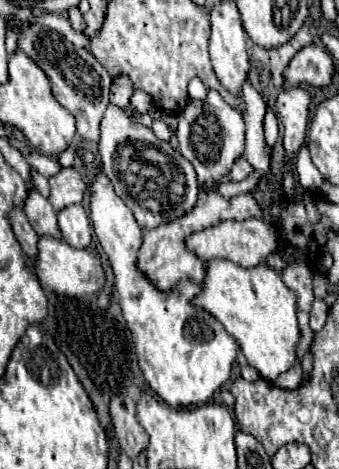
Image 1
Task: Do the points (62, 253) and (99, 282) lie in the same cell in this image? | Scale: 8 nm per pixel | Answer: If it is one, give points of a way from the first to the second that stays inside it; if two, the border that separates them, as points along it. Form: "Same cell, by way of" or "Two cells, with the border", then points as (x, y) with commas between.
Same cell, by way of (99, 278)

